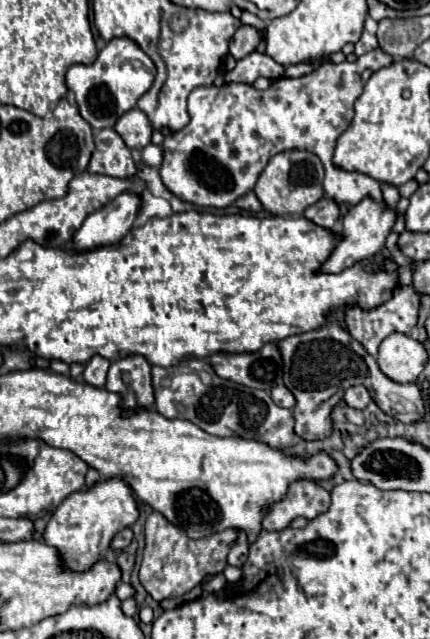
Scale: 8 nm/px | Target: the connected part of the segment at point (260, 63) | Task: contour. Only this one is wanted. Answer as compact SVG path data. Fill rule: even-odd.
M252 52L246 58L238 60L234 70L226 72L224 80L226 82L244 82L244 84L252 84L256 78L270 78L276 80L280 76L284 76L284 66L278 64L276 60L272 60L268 54L262 52Z

